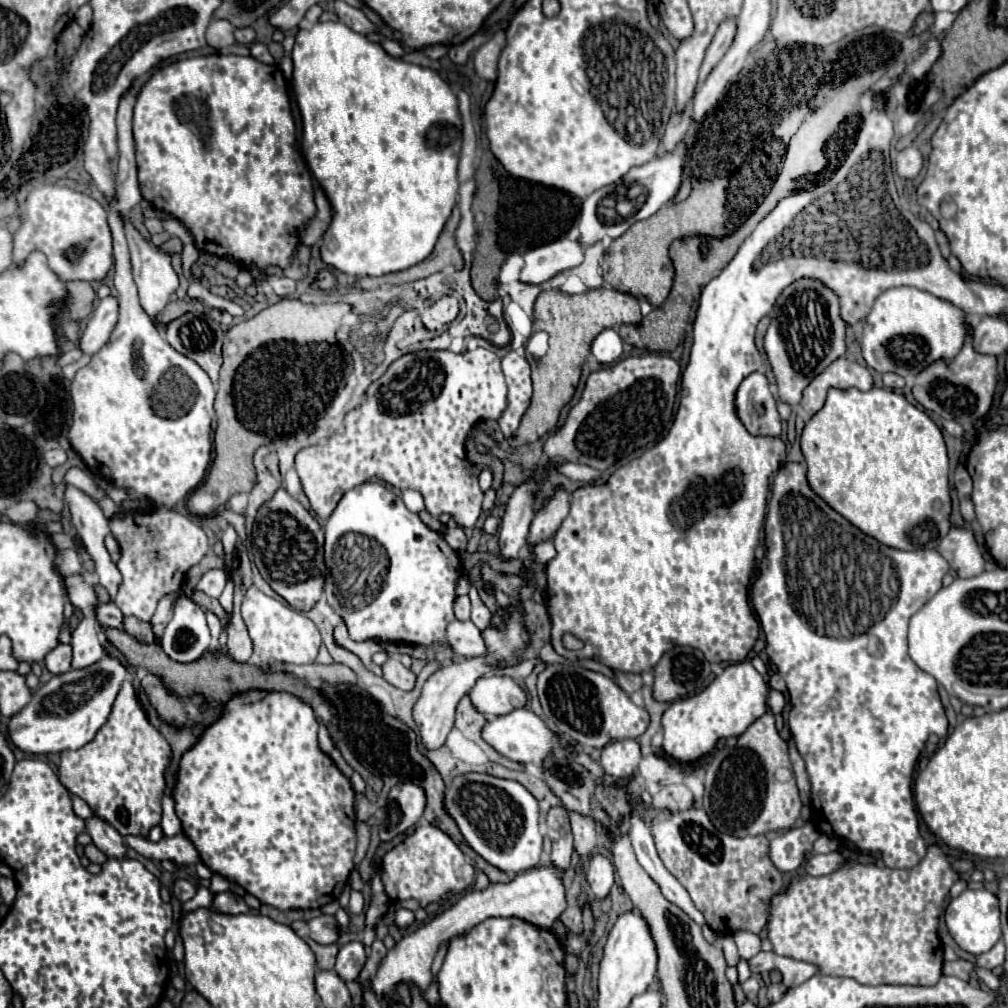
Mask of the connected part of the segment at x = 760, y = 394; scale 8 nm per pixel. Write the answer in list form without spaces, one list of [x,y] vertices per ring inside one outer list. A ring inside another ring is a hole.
[[[750,374],[740,384],[736,394],[736,408],[740,410],[740,420],[748,426],[748,430],[752,430],[752,434],[780,436],[782,420],[764,374]]]

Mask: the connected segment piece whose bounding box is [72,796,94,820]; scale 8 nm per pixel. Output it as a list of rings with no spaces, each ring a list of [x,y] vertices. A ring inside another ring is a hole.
[[[72,796],[72,802],[74,802],[74,812],[80,816],[80,818],[90,818],[90,816],[94,816],[94,812],[90,810],[90,806],[82,800],[82,798],[78,798],[78,796]]]

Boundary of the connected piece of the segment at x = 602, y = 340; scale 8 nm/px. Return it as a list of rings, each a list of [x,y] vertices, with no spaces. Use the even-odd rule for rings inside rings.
[[[614,328],[600,332],[592,342],[592,354],[600,364],[612,364],[614,360],[618,360],[622,356],[622,348],[622,338]]]

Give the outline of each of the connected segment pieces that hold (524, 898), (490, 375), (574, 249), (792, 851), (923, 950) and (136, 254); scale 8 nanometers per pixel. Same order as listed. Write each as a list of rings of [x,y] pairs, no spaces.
[[[538,864],[526,872],[514,876],[514,880],[506,884],[490,884],[484,890],[470,890],[460,900],[456,900],[442,914],[434,916],[428,924],[416,928],[414,932],[402,936],[400,942],[392,950],[388,950],[386,958],[380,962],[376,974],[370,978],[370,992],[380,998],[390,998],[396,994],[400,982],[408,986],[412,982],[416,988],[426,990],[432,982],[430,966],[440,946],[456,938],[468,934],[476,924],[492,918],[492,916],[516,916],[526,922],[532,922],[540,928],[552,928],[552,922],[566,910],[566,890],[564,890],[564,870],[554,864]]]
[[[476,348],[464,354],[442,352],[416,352],[398,358],[382,378],[370,384],[366,400],[360,408],[344,418],[344,432],[332,434],[328,440],[308,446],[296,454],[296,470],[300,474],[304,492],[312,510],[322,518],[330,518],[340,502],[344,488],[356,488],[370,478],[380,478],[398,490],[418,490],[426,500],[432,516],[442,512],[452,514],[458,526],[476,526],[482,514],[482,502],[472,502],[474,476],[466,462],[466,436],[480,420],[498,420],[506,406],[506,382],[500,368],[500,358],[486,348]]]
[[[556,240],[552,244],[538,246],[524,254],[524,266],[520,272],[520,282],[542,284],[556,274],[578,266],[584,258],[582,246],[572,240]]]
[[[804,824],[802,828],[790,828],[770,840],[770,860],[780,872],[790,872],[802,866],[814,840],[820,836],[814,824]]]
[[[930,846],[924,860],[914,868],[892,870],[874,864],[844,862],[828,876],[800,876],[792,880],[786,894],[772,898],[768,918],[768,938],[780,956],[812,962],[820,966],[820,974],[854,978],[860,984],[910,984],[934,986],[942,976],[942,944],[936,934],[942,904],[958,880],[946,856],[938,846]]]
[[[128,216],[124,218],[124,234],[126,234],[128,246],[130,246],[132,276],[134,276],[134,282],[138,286],[140,306],[152,318],[152,322],[156,324],[156,314],[160,314],[164,310],[164,306],[170,302],[172,292],[176,292],[178,286],[180,286],[180,278],[178,278],[176,270],[172,268],[172,254],[170,252],[164,252],[164,250],[160,250],[156,246],[152,246],[148,242],[148,238],[144,238],[140,234],[140,230],[134,226],[134,222]]]

